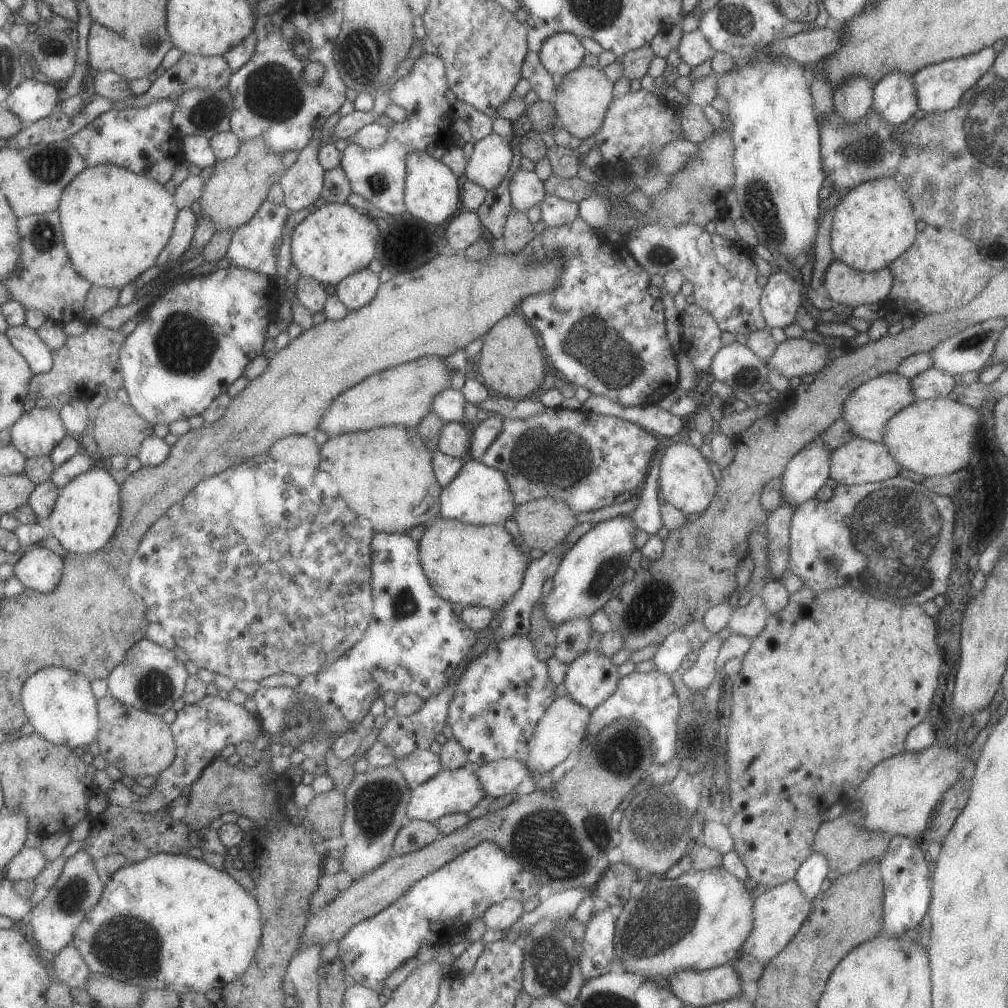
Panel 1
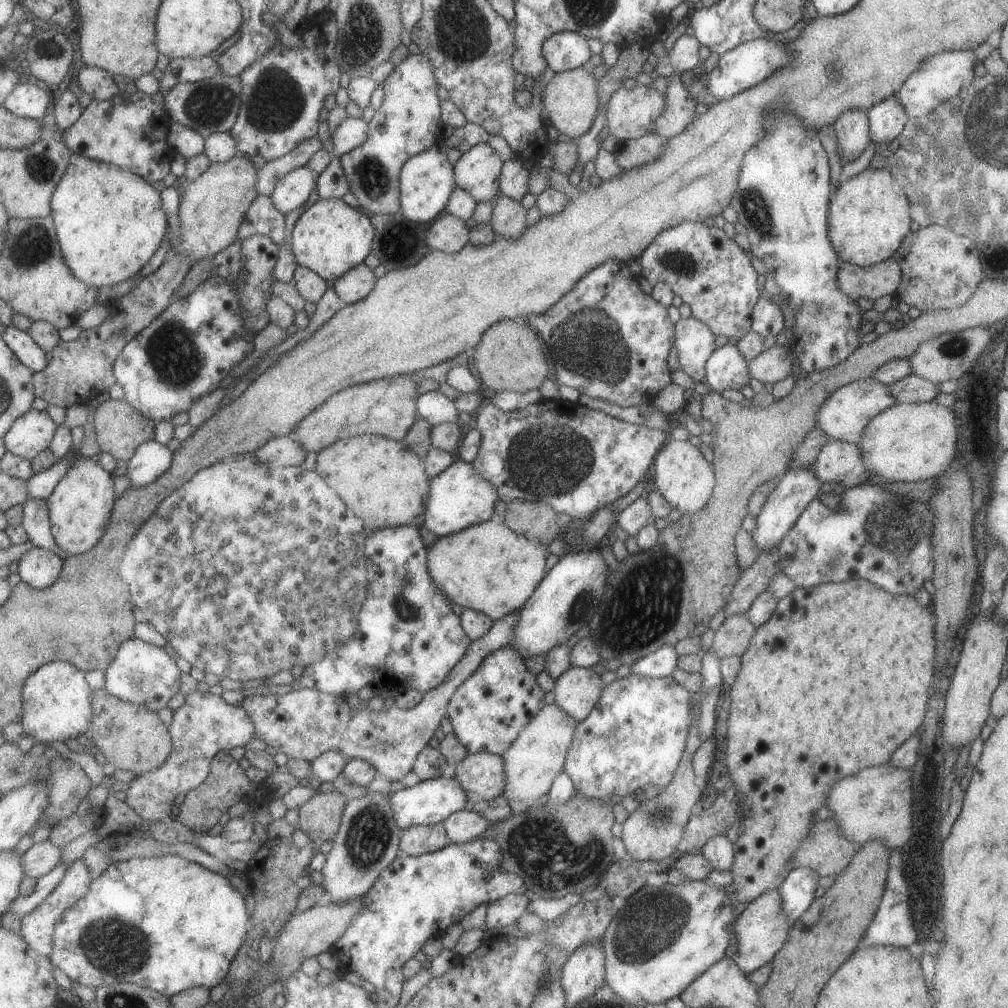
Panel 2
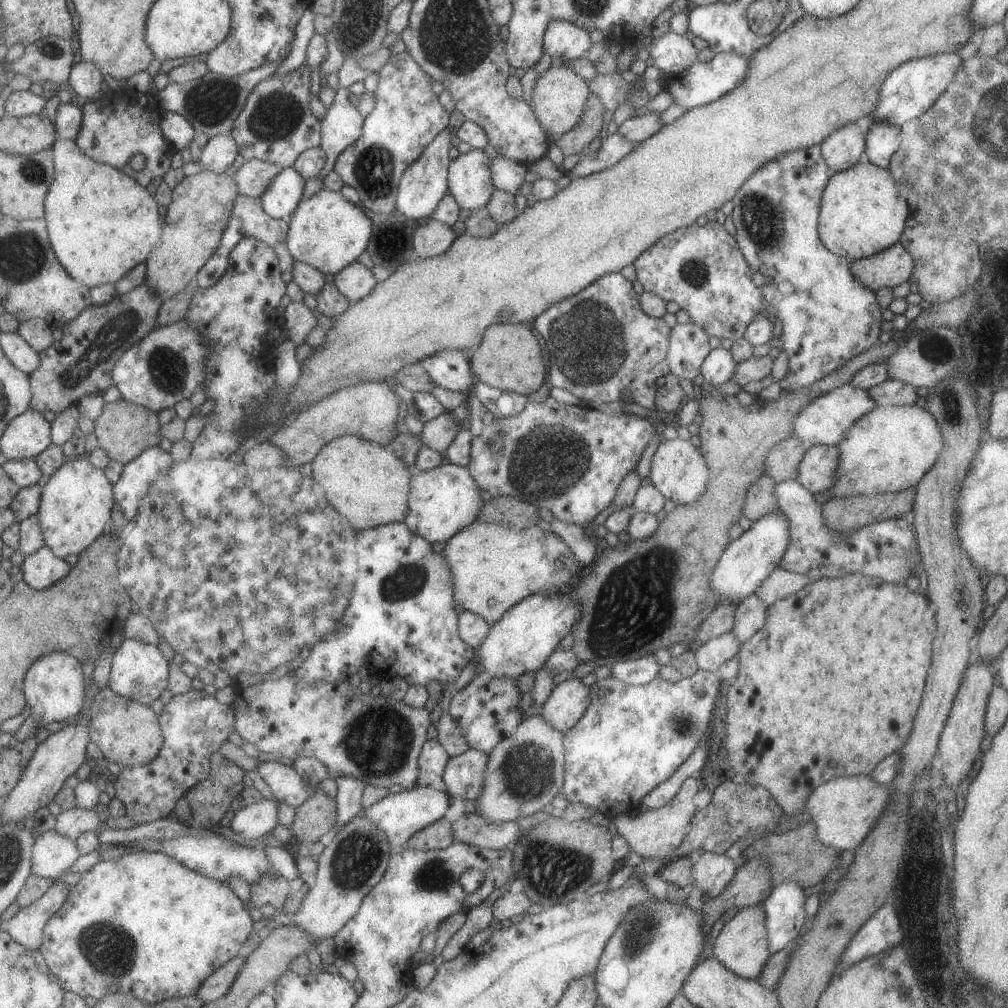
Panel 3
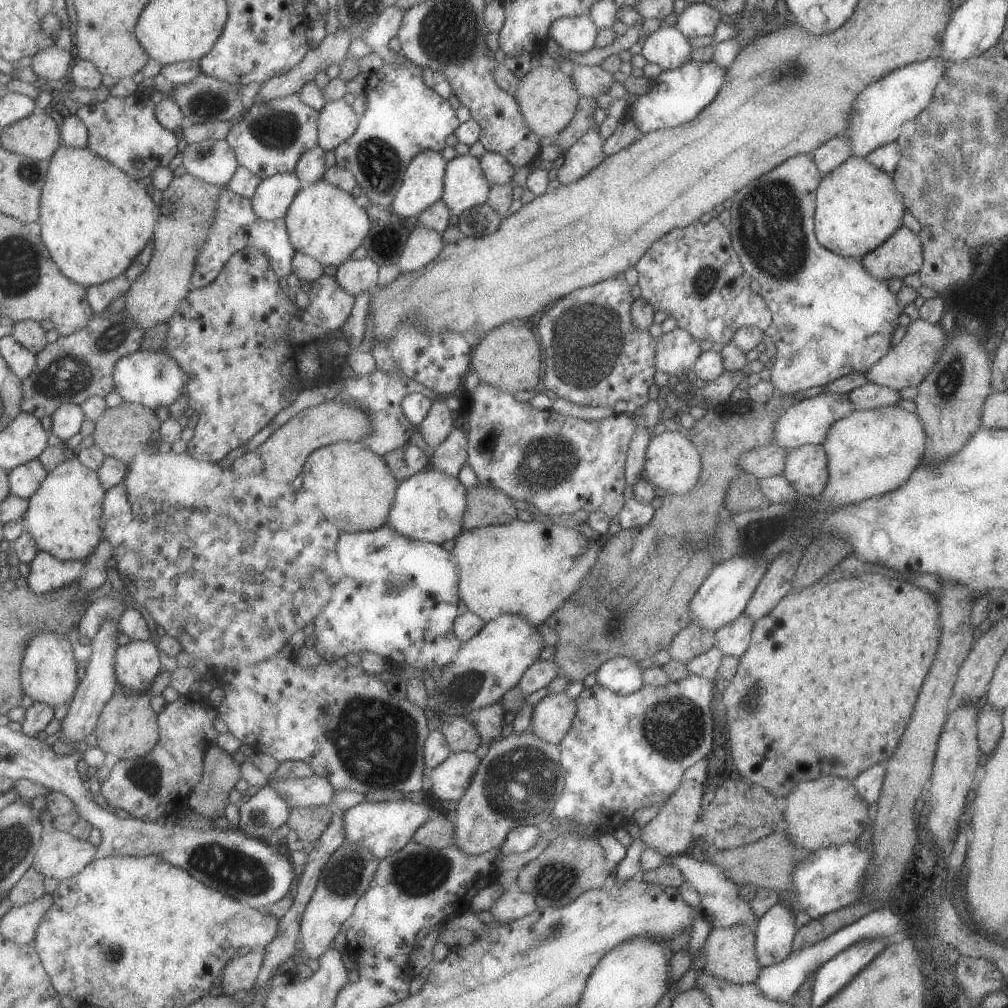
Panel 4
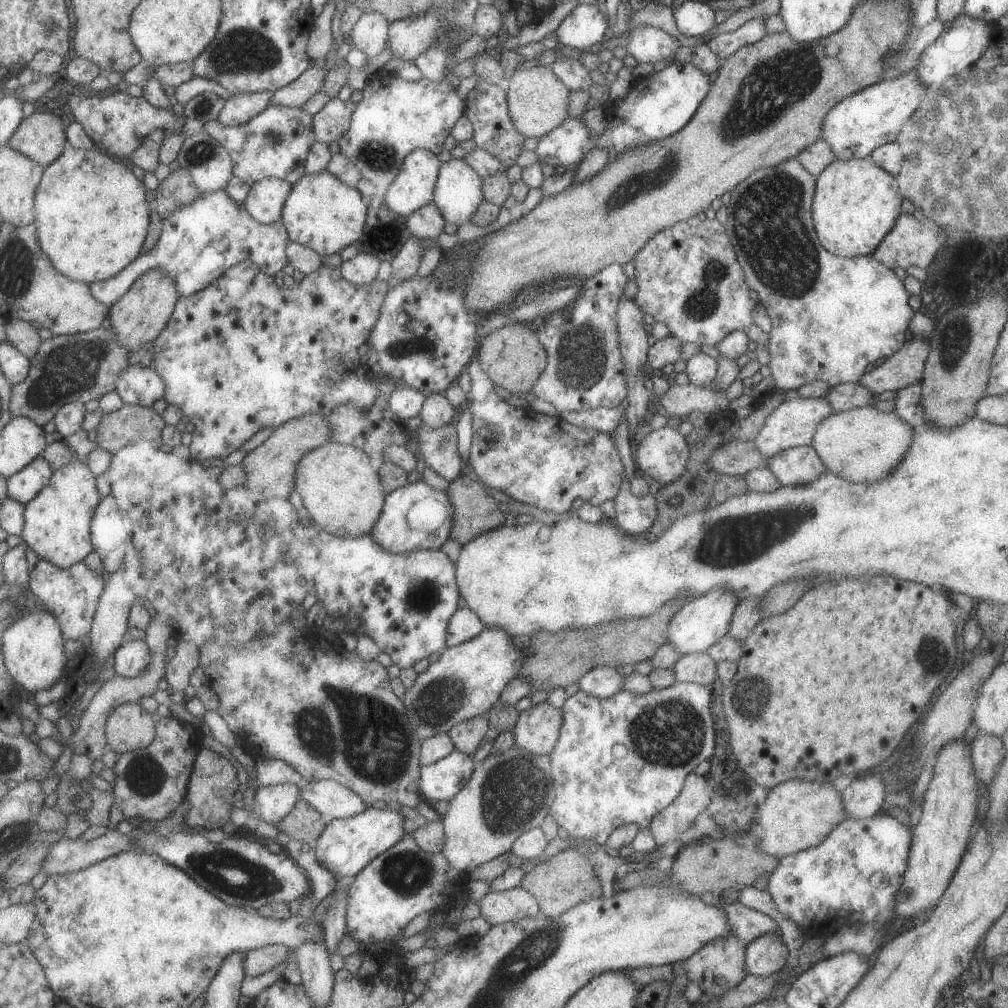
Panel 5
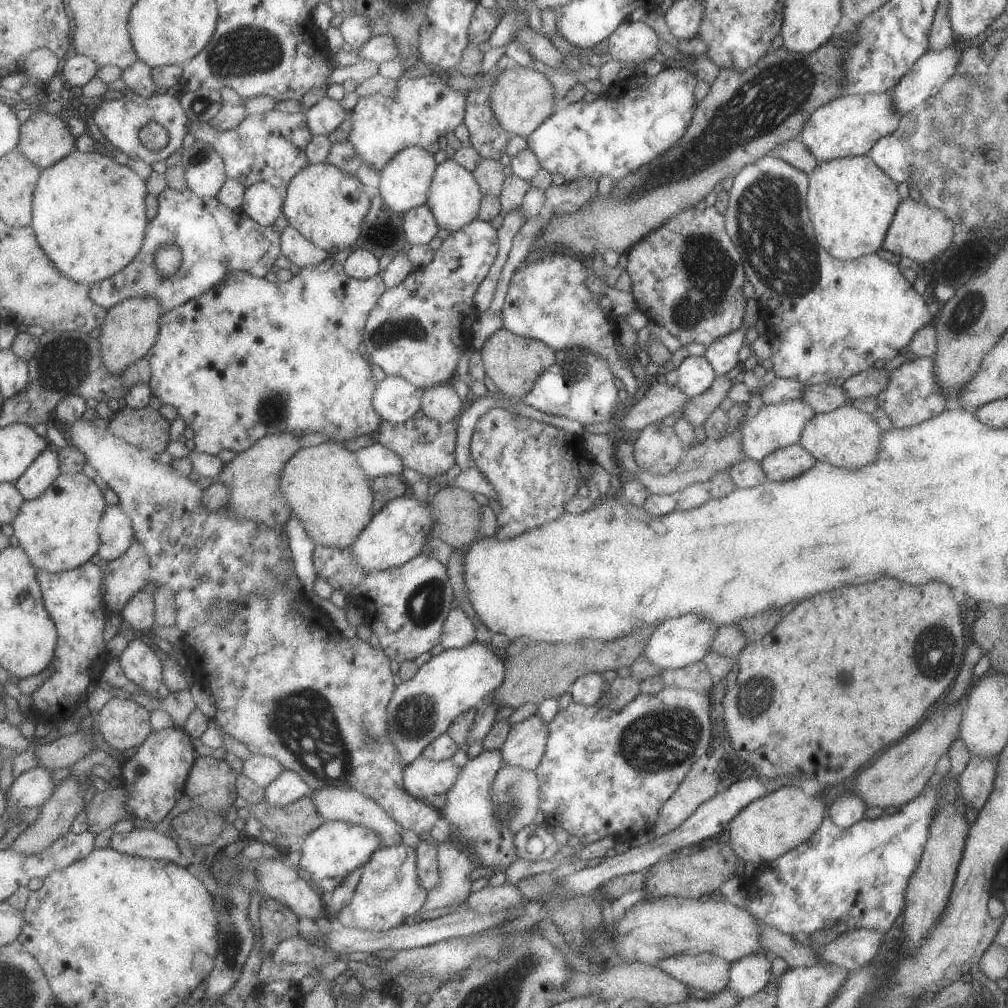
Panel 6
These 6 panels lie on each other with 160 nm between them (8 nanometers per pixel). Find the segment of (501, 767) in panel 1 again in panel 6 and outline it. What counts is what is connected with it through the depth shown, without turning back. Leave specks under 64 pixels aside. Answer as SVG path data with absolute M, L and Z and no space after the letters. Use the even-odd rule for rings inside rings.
M421 756L407 766L403 786L414 797L430 800L437 794L446 794L457 780L460 770L451 759L432 761Z

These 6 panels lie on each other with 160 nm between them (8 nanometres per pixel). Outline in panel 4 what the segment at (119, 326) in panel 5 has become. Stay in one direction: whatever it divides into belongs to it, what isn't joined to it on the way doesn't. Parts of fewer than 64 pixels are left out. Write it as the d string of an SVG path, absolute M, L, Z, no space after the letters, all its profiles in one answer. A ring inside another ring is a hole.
M185 172L184 175L175 177L169 188L163 192L154 237L156 247L153 260L126 294L125 309L146 332L159 323L170 321L179 305L193 290L195 267L200 251L210 238L210 226L215 220L222 190L219 185Z

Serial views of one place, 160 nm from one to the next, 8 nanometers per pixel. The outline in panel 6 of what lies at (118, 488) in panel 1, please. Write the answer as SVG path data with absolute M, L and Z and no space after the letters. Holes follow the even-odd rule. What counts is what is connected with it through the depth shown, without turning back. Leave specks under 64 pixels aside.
M61 474L45 494L23 503L13 524L15 536L38 569L72 571L98 554L102 518L108 505L102 488L88 474Z

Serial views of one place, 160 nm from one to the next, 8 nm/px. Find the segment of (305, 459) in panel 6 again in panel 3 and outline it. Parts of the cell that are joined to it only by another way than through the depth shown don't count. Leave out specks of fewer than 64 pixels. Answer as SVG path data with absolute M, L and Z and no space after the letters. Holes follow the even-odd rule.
M345 435L326 444L311 464L311 476L326 488L330 503L351 520L357 531L406 522L416 471L391 447L357 435Z

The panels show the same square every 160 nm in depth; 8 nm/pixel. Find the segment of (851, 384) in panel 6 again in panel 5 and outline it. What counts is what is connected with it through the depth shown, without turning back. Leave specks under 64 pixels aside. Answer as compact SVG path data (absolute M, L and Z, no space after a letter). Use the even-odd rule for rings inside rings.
M913 335L910 340L904 340L901 348L888 356L882 364L863 373L858 383L875 396L885 390L898 391L910 384L919 383L929 347L928 338Z

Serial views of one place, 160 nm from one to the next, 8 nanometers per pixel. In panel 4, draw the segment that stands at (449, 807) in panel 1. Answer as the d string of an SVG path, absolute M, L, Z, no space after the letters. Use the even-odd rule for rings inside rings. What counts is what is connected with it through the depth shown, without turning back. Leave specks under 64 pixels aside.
M399 799L394 801L362 802L351 807L345 813L347 841L356 844L356 847L367 847L381 860L399 852L410 841L414 840L415 833L434 814L429 802L421 799Z

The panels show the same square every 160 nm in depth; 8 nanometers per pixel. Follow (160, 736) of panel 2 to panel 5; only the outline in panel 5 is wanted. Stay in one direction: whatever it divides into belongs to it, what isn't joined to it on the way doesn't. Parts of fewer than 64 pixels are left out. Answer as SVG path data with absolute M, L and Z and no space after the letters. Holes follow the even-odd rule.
M140 702L119 705L106 724L109 749L118 756L147 748L157 731L156 718Z

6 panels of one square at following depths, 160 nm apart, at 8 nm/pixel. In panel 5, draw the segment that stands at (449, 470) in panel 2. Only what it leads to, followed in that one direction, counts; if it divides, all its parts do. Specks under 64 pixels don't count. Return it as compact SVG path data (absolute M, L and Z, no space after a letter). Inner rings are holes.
M421 477L399 487L386 498L386 506L372 535L388 551L406 553L421 549L439 549L450 536L454 508L444 490L435 489Z

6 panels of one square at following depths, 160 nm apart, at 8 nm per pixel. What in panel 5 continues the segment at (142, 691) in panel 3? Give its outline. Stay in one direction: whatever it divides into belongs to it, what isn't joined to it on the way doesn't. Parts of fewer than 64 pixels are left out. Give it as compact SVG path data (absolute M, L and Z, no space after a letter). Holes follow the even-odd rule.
M143 639L127 641L114 654L115 674L127 678L138 677L147 670L152 659L152 647Z

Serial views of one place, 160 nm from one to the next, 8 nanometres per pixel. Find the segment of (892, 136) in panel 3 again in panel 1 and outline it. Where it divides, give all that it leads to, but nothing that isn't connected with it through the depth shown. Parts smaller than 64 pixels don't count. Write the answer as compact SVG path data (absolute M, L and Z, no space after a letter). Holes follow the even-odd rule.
M892 71L885 74L879 81L874 84L872 95L872 106L888 124L896 128L905 123L913 115L919 115L920 109L917 105L916 91L913 83L913 76L902 71Z

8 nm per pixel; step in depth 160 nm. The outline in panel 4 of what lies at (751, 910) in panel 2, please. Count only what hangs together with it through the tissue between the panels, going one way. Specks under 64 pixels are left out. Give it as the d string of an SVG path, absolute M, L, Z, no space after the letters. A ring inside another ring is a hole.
M733 925L728 927L712 927L704 941L706 960L703 970L711 976L737 984L755 983L761 970L755 956L754 928L749 925Z

